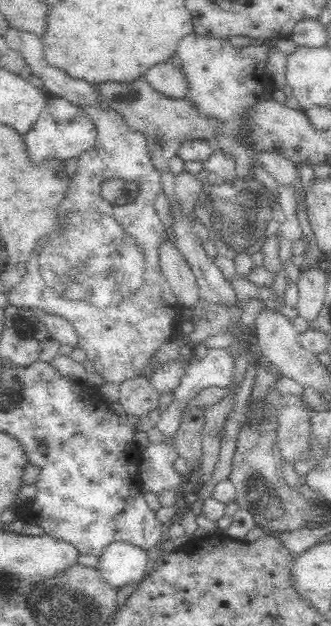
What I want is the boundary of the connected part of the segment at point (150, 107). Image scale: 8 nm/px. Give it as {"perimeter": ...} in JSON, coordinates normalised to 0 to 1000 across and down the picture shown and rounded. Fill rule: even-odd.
{"perimeter":[[[432,125],[396,131],[299,131],[281,136],[308,171],[347,176],[375,187],[396,209],[426,211],[438,220],[462,267],[492,278],[514,272],[511,259],[535,248],[538,233],[556,225],[644,222],[665,211],[653,192],[616,188],[559,158],[526,160],[471,147]]]}

